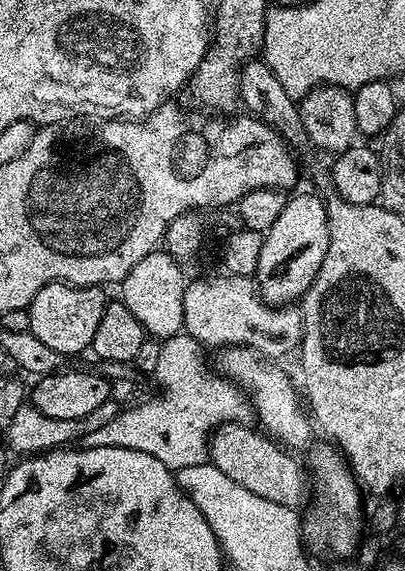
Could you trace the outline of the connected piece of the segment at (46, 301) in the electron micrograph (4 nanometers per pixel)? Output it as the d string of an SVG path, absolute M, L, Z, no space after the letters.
M49 284L36 294L36 298L28 306L30 313L29 333L44 346L56 350L63 358L70 358L77 352L87 351L92 338L96 338L96 326L100 326L100 318L104 318L104 310L108 303L101 287L80 288L76 284Z

